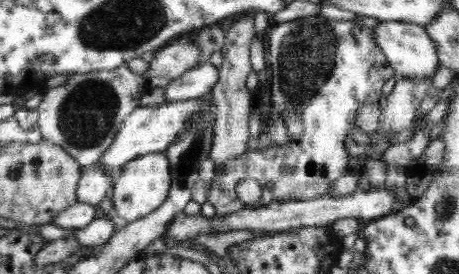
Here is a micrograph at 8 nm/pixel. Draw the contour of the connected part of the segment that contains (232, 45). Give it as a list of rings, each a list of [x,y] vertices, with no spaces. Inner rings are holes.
[[[250,17],[240,19],[231,25],[226,32],[225,43],[222,49],[223,62],[219,68],[218,82],[212,89],[212,101],[215,105],[215,133],[213,133],[213,145],[210,151],[210,160],[213,160],[216,167],[216,175],[219,175],[221,167],[243,155],[247,151],[247,142],[250,139],[248,129],[249,115],[255,109],[254,98],[249,94],[245,79],[251,73],[250,45],[256,37],[254,20]]]

